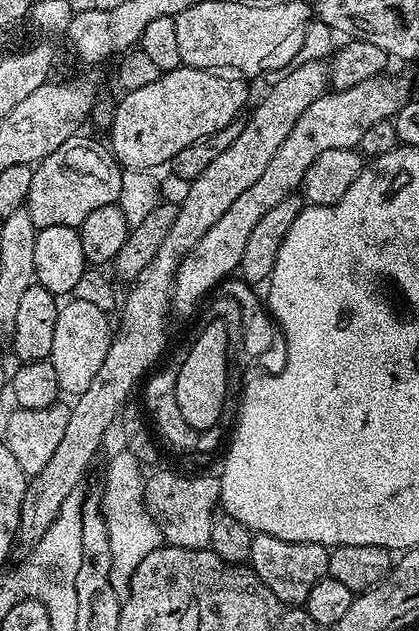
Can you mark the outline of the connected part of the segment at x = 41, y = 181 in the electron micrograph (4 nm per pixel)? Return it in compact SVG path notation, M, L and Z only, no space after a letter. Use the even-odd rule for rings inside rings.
M85 134L71 136L54 154L41 160L32 169L26 207L34 226L70 226L79 229L90 214L101 206L110 206L120 199L122 168L107 147Z

